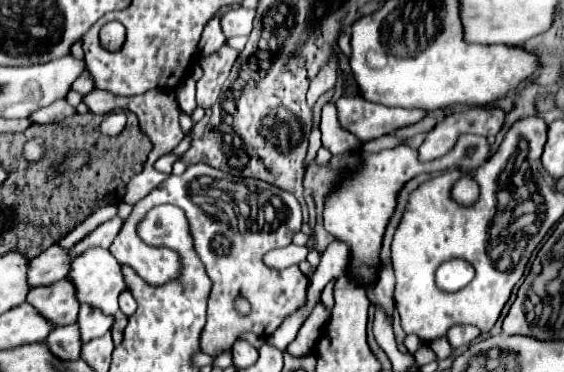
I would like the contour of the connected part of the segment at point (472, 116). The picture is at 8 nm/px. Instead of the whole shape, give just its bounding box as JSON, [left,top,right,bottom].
[419,106,505,162]

